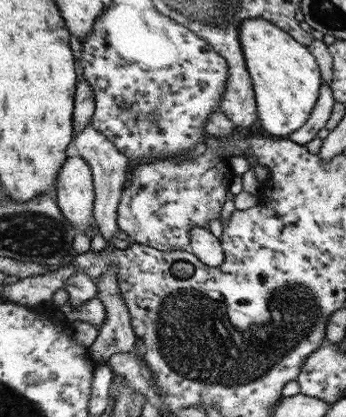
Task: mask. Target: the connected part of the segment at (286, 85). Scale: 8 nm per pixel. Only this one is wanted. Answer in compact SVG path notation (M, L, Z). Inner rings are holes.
M247 18L239 27L246 67L254 84L258 119L263 129L277 138L285 138L303 127L321 95L318 63L302 43L283 28L263 18Z

